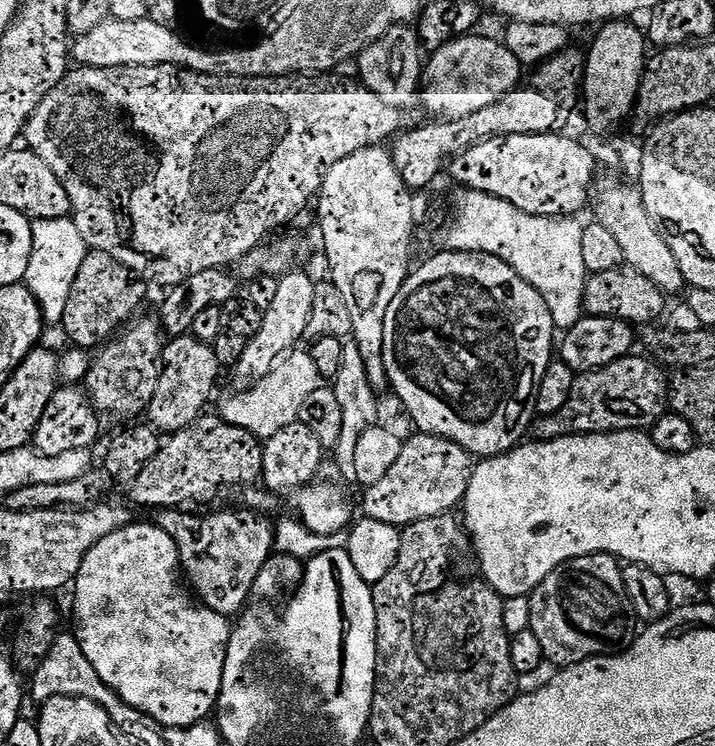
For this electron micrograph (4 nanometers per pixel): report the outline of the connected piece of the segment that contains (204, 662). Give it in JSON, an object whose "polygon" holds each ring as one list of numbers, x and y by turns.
{"polygon":[[133,522,124,528,119,528,114,534,106,534,106,538,102,538,102,542,98,542,98,546,94,546,86,554,74,581,75,588,76,629,74,629,74,635,79,650,82,654,86,654,90,666,94,666,94,670,98,670,98,678,102,678,102,682,106,682,106,686,110,686,110,690,114,690,120,695,122,702,126,702,135,712,146,714,163,728,189,728,207,721,213,715,216,700,222,690,222,674,226,666,226,654,232,637,233,625,230,623,229,617,218,614,205,604,197,602,193,593,182,583,178,546,174,542,174,538,170,538,170,534,166,534,166,530,159,528,155,522,148,522,148,524]]}

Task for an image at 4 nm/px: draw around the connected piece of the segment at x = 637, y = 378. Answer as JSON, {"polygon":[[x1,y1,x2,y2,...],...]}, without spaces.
{"polygon":[[644,354,639,355,624,356,618,361,610,362,604,368,577,375,574,390,570,390,570,399,566,401,566,406,562,406,562,410,558,410,552,416,540,416,537,419,537,424,534,424,535,439,557,440,563,436,587,436,590,432,635,432,651,429,652,424,658,422,658,418,662,418,665,412,669,411,669,377,655,360]]}

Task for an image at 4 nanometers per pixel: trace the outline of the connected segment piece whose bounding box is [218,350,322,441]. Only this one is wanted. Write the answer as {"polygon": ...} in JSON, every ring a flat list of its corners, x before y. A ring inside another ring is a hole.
{"polygon":[[293,350,281,359,275,368,266,374,258,383,245,387,244,392,236,392,218,409,219,415,227,424,240,426,250,434,266,441,278,430,297,423,302,410,302,402,306,402,309,394,322,387,322,379,308,350]]}

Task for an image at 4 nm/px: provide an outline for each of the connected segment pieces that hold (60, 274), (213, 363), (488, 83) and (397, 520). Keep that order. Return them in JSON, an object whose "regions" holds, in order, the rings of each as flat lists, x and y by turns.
{"regions":[[[71,218,67,220,37,220,32,226,32,253,30,266,26,266,23,283,40,304,45,325,59,325,68,313,68,299,72,289,77,287,80,271,89,259,90,249,84,243,78,226]],[[191,334,176,336,173,340,171,337,162,349,162,367,158,378,158,390,154,390,154,398,148,403,147,423,160,434,171,434,180,432,183,428,189,428,195,420,200,419,202,413,207,409,204,407,207,406,208,399,211,398,212,391,216,388,216,379,219,378,220,372,222,372,222,366,218,362,216,351,212,349,212,345,201,343,196,336]],[[475,34,457,35,448,44,433,51,427,57,426,67,422,72,422,100,433,112,433,117,445,120,466,118,466,114,474,114,482,110,482,106,490,106,495,100,521,83,522,66,518,58,499,39,487,40]],[[415,434,402,443,398,462,374,486,363,489,364,512,367,519,386,522,403,529,406,524,428,516,443,516,459,505,470,486,474,457,466,449,446,438]]]}

